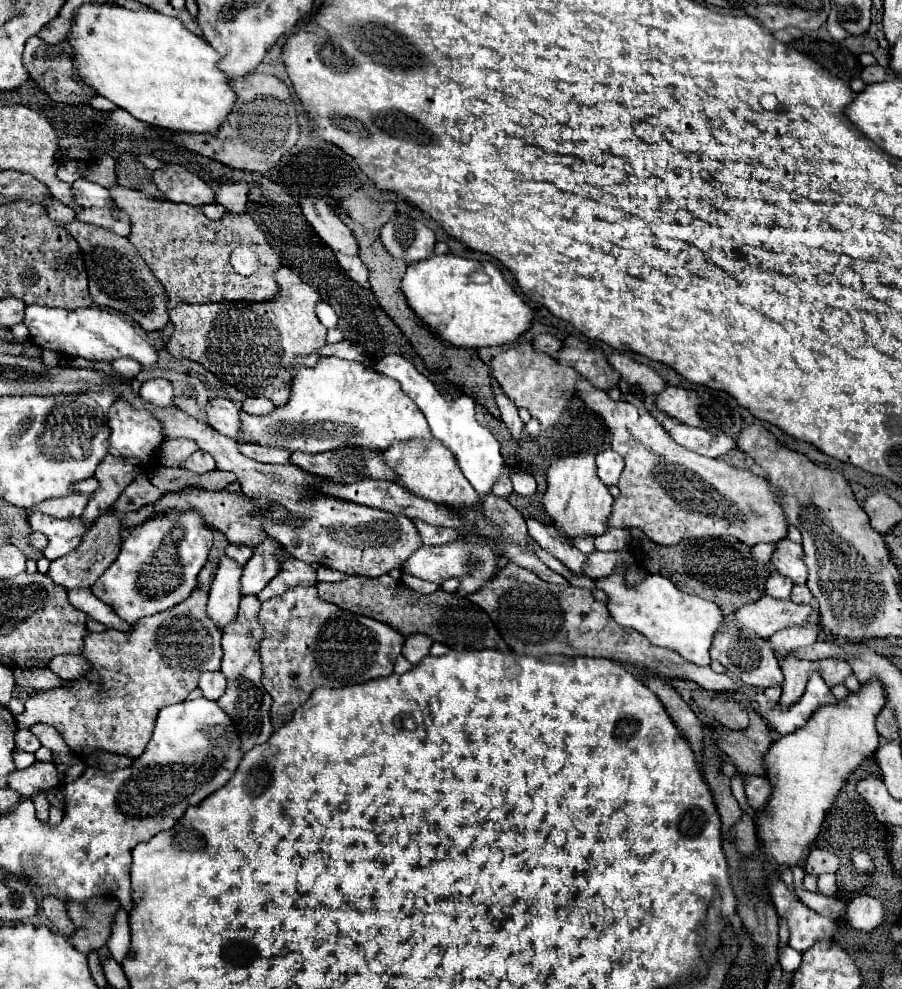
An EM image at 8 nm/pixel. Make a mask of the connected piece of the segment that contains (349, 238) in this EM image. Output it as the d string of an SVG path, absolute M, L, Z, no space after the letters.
M315 195L301 197L301 211L305 219L311 223L311 227L317 231L317 235L331 249L357 255L357 241L353 233L347 229L347 225L343 225L335 209L323 197L315 197Z

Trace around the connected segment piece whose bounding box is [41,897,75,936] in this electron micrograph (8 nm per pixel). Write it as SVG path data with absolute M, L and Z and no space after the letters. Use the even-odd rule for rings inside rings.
M45 897L42 900L41 908L48 919L58 928L62 934L70 935L75 927L66 912L65 903L55 897ZM61 928L61 929L60 929Z

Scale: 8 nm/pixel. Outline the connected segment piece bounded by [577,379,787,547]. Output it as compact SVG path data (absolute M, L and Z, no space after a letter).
M585 379L577 381L577 395L587 403L589 409L605 419L611 431L611 447L625 457L625 469L617 483L619 497L615 497L607 527L639 527L659 545L677 545L681 539L689 537L733 535L741 543L753 547L757 543L777 543L787 537L785 513L777 503L777 493L773 487L769 487L767 479L761 479L747 469L733 467L725 459L705 457L677 445L647 409L635 407L627 401L613 401L605 391L595 389Z

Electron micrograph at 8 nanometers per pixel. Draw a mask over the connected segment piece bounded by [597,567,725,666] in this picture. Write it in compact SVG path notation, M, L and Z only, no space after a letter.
M617 567L617 573L609 575L607 579L597 579L597 587L609 595L607 607L613 619L623 627L631 627L643 633L653 645L677 651L683 659L695 665L710 665L709 650L713 635L717 627L725 625L721 609L709 599L679 591L669 579L661 575L649 575L639 585L627 587L623 581L625 571L627 567Z

